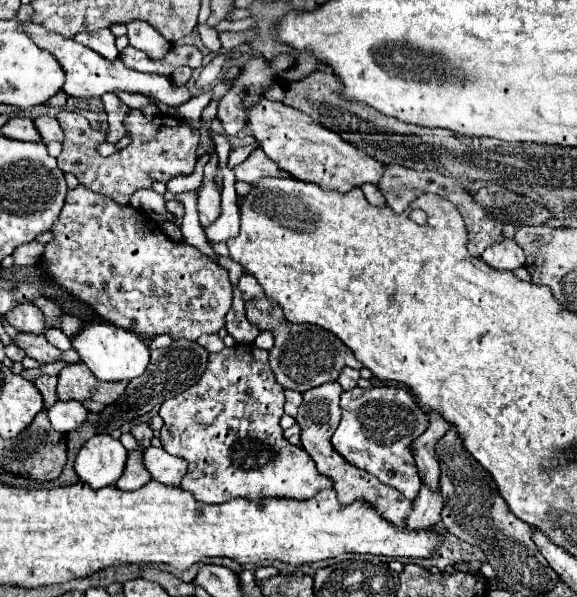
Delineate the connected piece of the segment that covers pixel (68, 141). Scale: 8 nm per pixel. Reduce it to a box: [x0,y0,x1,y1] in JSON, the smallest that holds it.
[56,111,198,205]

